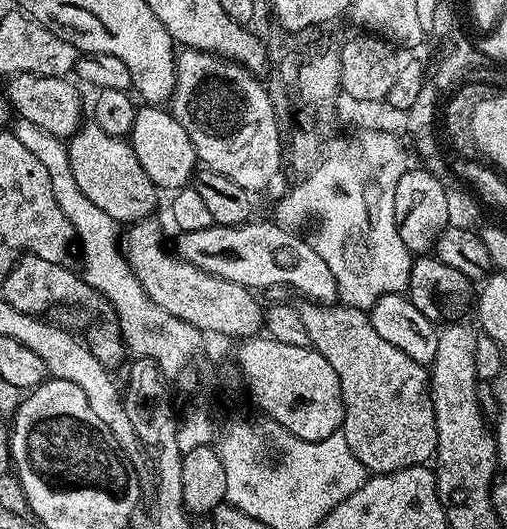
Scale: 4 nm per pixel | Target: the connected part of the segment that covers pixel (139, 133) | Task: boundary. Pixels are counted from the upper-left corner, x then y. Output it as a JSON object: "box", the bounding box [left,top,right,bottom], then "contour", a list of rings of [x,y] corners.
{"box":[130,107,198,191],"contour":[[[140,107],[136,110],[130,144],[142,171],[150,175],[157,190],[175,191],[183,189],[193,180],[198,169],[198,160],[189,135],[182,129],[182,124],[164,107]]]}

